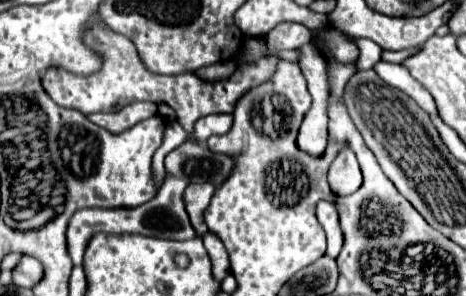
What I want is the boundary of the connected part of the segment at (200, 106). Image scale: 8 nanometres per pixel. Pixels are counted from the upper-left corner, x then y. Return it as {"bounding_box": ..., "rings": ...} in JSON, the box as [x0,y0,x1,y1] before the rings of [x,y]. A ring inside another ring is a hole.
{"bounding_box":[43,34,279,134],"rings":[[[87,34],[85,42],[91,48],[99,48],[103,52],[103,68],[87,78],[73,76],[71,72],[65,72],[61,68],[51,68],[43,76],[43,88],[45,92],[65,108],[75,108],[81,114],[89,116],[93,112],[119,112],[121,108],[133,104],[135,100],[147,100],[147,102],[165,102],[177,112],[179,124],[187,130],[187,134],[193,134],[195,122],[206,115],[215,113],[232,113],[238,98],[243,92],[249,92],[251,88],[257,88],[271,80],[275,74],[275,68],[279,64],[279,56],[263,58],[257,64],[239,68],[229,80],[217,82],[217,84],[205,84],[195,74],[177,74],[177,76],[159,76],[141,64],[141,60],[135,56],[135,46],[131,40],[127,40],[121,34]]]}

